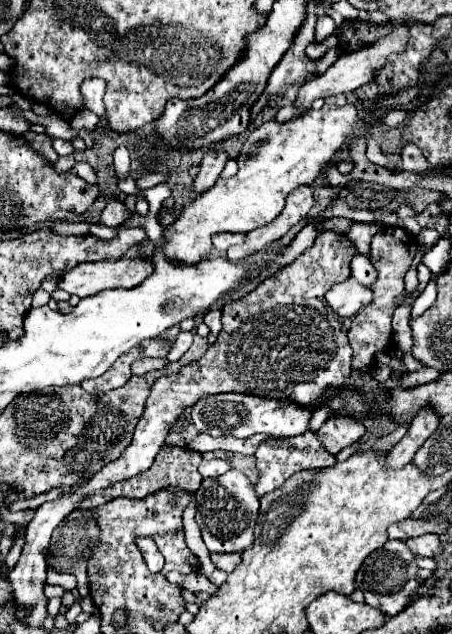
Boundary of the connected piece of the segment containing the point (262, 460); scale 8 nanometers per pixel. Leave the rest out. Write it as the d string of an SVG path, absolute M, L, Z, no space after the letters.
M313 431L293 437L293 439L267 439L267 441L259 443L255 459L257 459L257 471L259 471L259 479L255 483L255 493L259 497L275 491L277 487L283 485L283 481L287 477L291 477L293 473L297 473L301 469L319 469L319 467L331 467L337 463L335 457L331 453L327 453L327 449L321 447L321 441Z

